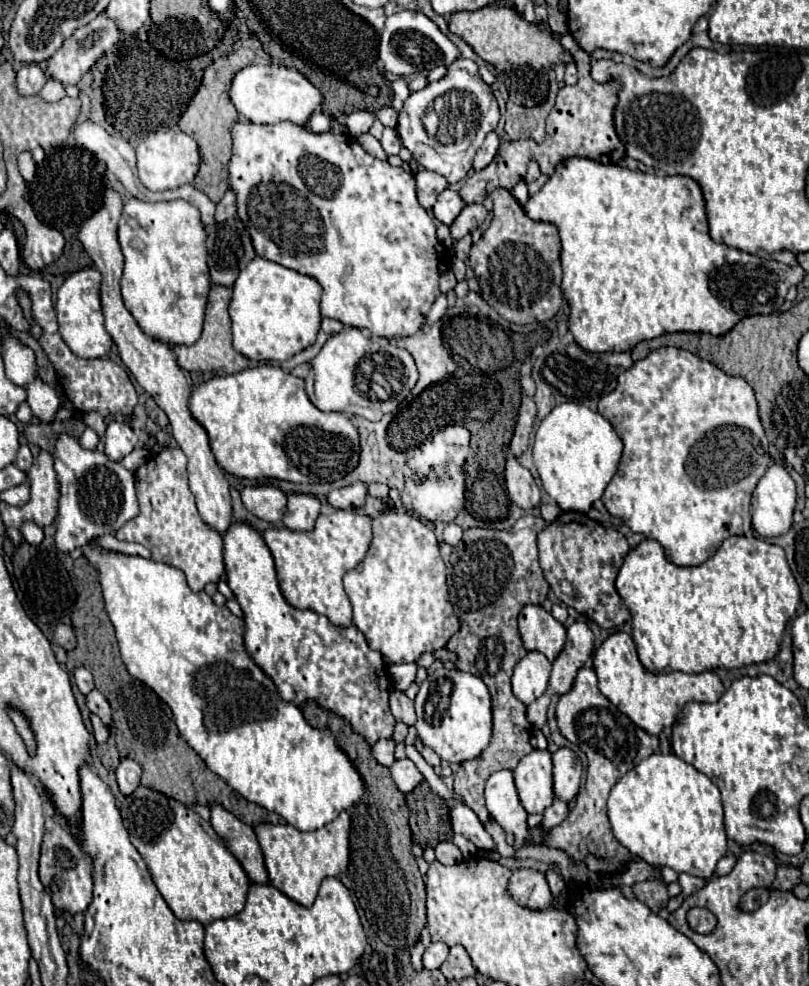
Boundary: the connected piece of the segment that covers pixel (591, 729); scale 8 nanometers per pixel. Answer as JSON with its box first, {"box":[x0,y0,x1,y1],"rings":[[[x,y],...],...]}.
{"box":[545,666,659,872],"rings":[[[585,666],[579,670],[571,692],[563,694],[557,704],[557,724],[561,734],[577,744],[587,756],[587,782],[579,792],[579,798],[569,812],[569,816],[555,828],[551,828],[545,844],[565,850],[571,858],[581,860],[593,872],[623,872],[625,864],[633,860],[633,854],[617,842],[611,832],[607,818],[607,798],[611,786],[639,760],[651,756],[659,748],[659,738],[649,736],[645,730],[637,728],[625,714],[621,714],[597,688],[597,674],[593,668]]]}

